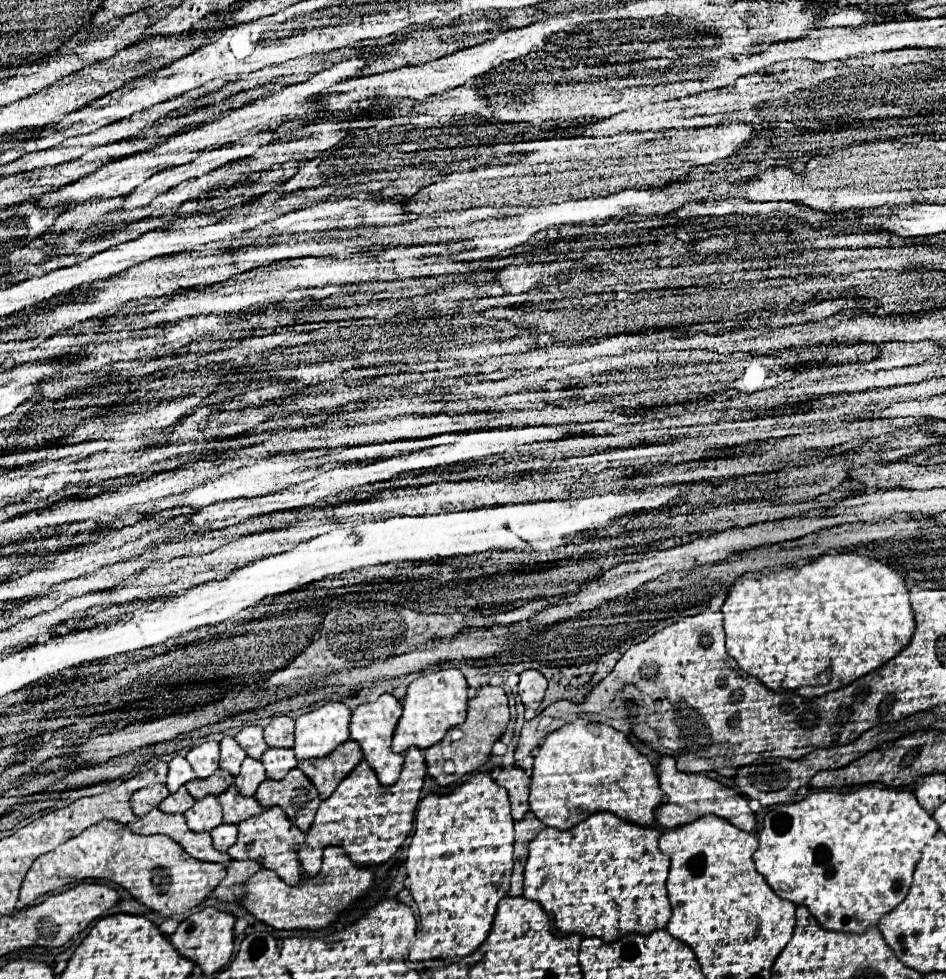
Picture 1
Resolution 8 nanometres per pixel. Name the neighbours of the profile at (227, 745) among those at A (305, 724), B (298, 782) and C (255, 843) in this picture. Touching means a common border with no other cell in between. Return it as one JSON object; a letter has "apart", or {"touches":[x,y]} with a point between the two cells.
{"A":"apart","B":"apart","C":"apart"}

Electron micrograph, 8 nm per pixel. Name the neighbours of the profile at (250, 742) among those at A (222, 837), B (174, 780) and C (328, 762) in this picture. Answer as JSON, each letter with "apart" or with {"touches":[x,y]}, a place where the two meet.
{"A":"apart","B":"apart","C":"apart"}

